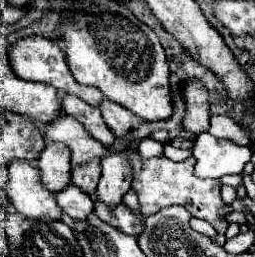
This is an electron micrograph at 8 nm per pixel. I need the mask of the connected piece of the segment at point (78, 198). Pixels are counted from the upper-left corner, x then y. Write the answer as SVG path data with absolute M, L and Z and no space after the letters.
M66 186L62 192L56 194L56 200L60 208L74 220L86 220L90 212L94 212L94 202L90 196L86 196L80 188L76 186Z

